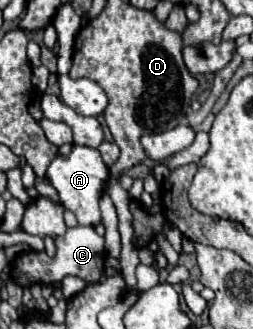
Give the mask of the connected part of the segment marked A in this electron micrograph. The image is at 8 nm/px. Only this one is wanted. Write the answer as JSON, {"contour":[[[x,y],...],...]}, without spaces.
{"contour":[[[72,146],[68,156],[56,156],[48,166],[48,180],[60,192],[60,202],[66,210],[74,212],[82,226],[96,226],[100,224],[100,208],[98,200],[108,182],[108,166],[102,162],[100,152],[96,148],[86,146]]]}

